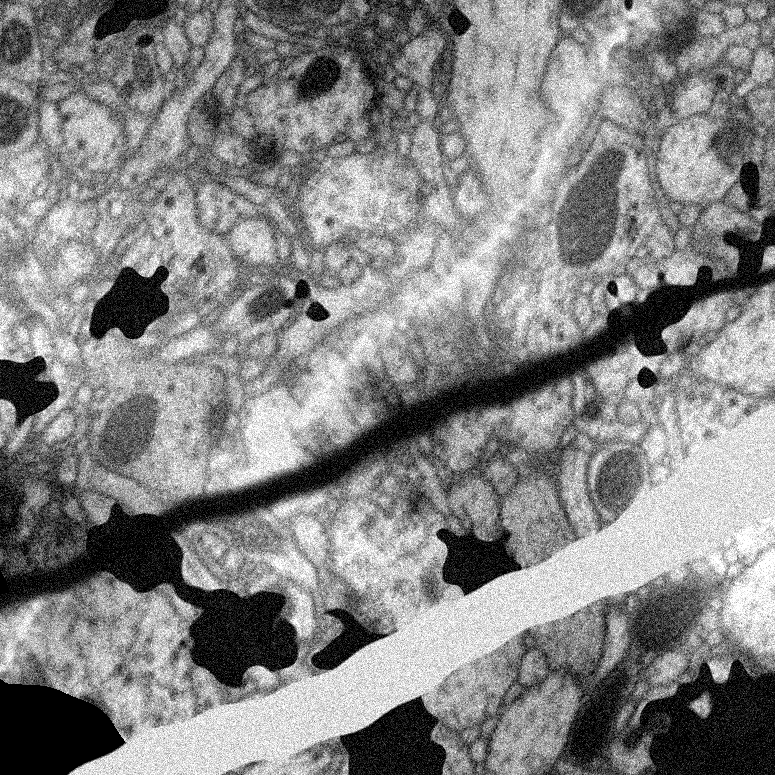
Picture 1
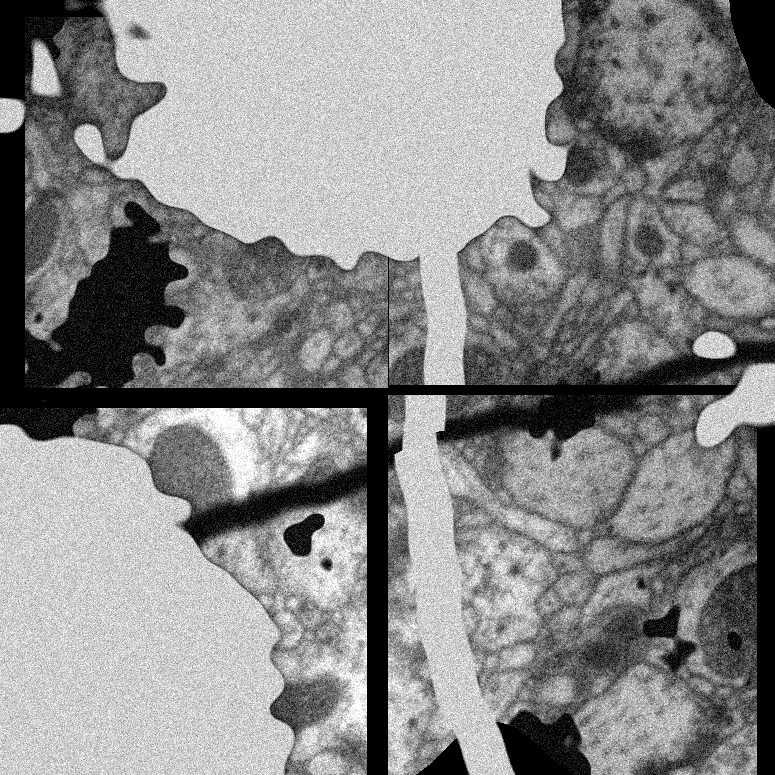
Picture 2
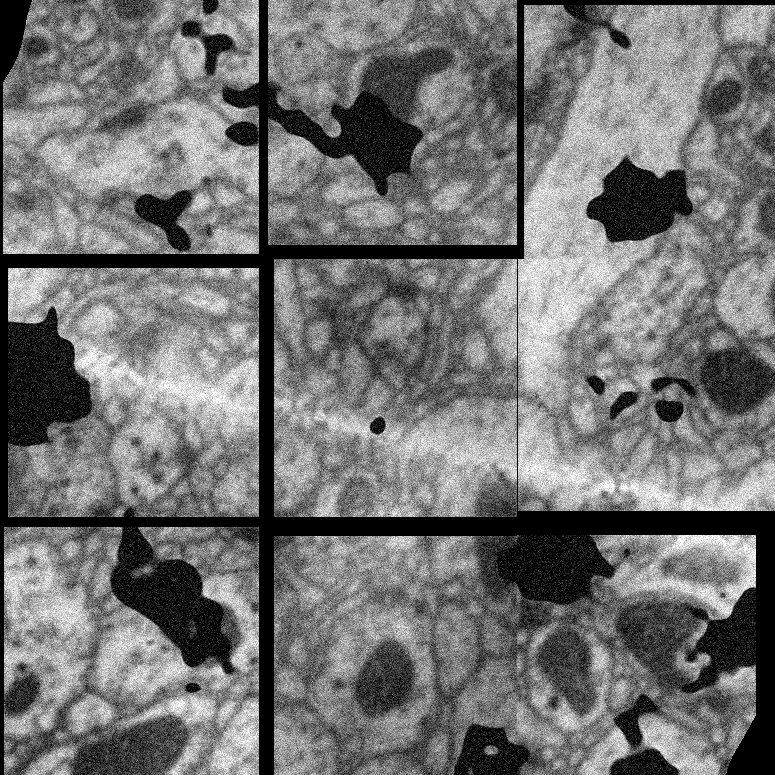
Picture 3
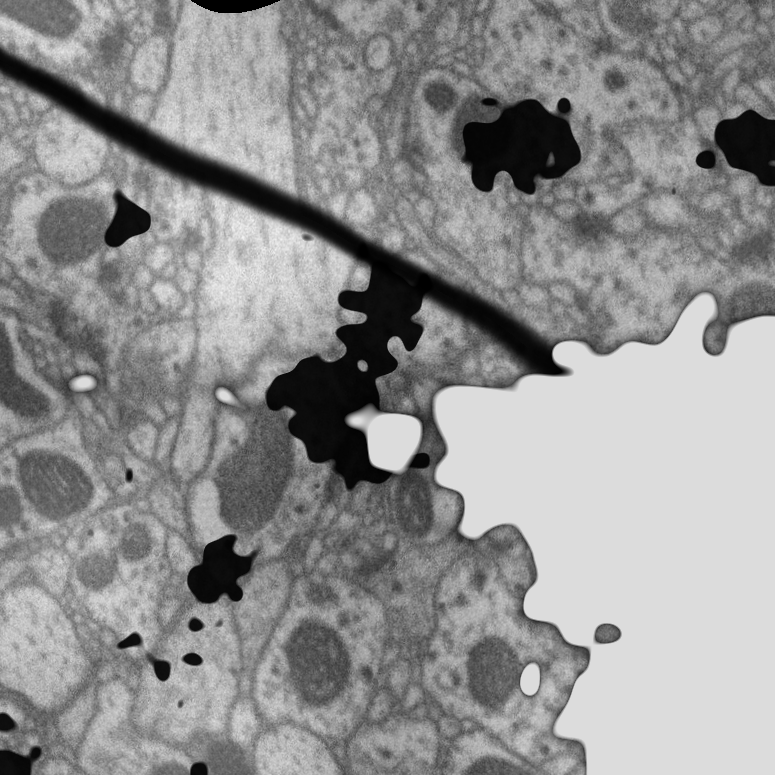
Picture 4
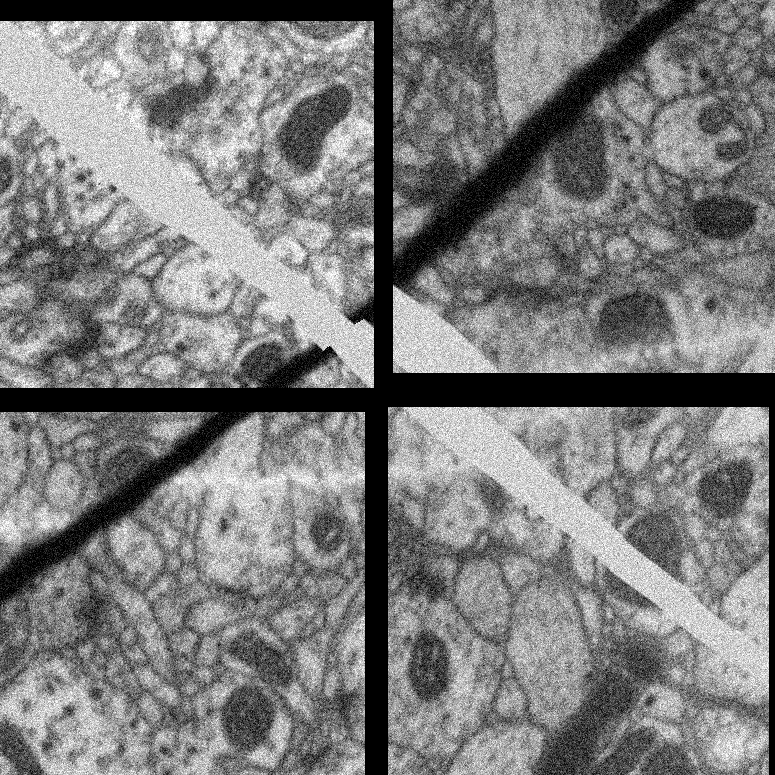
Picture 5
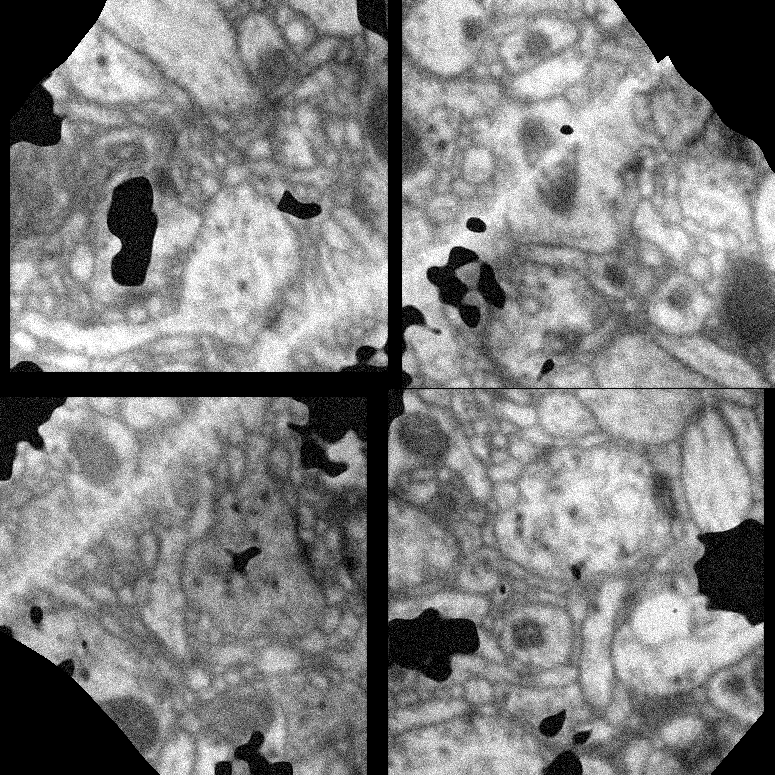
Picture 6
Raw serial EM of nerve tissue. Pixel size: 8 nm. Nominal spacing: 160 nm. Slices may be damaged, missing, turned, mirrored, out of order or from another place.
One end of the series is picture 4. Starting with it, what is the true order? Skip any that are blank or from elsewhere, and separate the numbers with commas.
4, 3, 5, 1, 6, 2

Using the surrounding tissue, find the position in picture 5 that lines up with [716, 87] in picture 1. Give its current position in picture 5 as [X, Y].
[700, 78]

